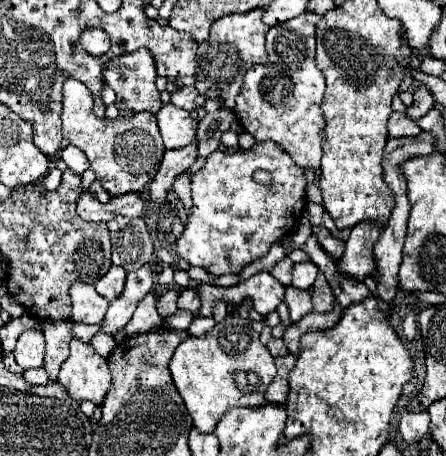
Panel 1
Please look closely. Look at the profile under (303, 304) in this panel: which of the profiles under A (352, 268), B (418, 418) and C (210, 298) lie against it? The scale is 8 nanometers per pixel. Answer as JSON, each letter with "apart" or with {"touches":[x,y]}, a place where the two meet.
{"A":"apart","B":"apart","C":{"touches":[284,292]}}

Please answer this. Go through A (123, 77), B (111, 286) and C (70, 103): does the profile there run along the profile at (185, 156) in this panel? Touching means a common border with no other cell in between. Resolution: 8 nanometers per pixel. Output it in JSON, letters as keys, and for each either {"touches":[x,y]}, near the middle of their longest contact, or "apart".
{"A":"apart","B":"apart","C":{"touches":[157,171]}}

